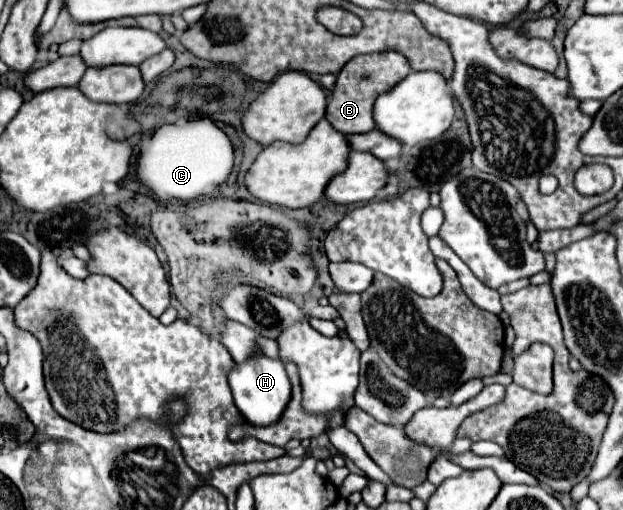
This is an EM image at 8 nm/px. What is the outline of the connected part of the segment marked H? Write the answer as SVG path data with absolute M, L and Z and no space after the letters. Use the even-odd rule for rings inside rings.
M266 355L252 357L252 361L236 363L236 367L228 375L230 389L234 395L234 403L244 413L246 421L258 427L268 427L280 421L282 413L286 411L290 399L292 399L292 385L286 375L284 363L280 359L270 359Z

